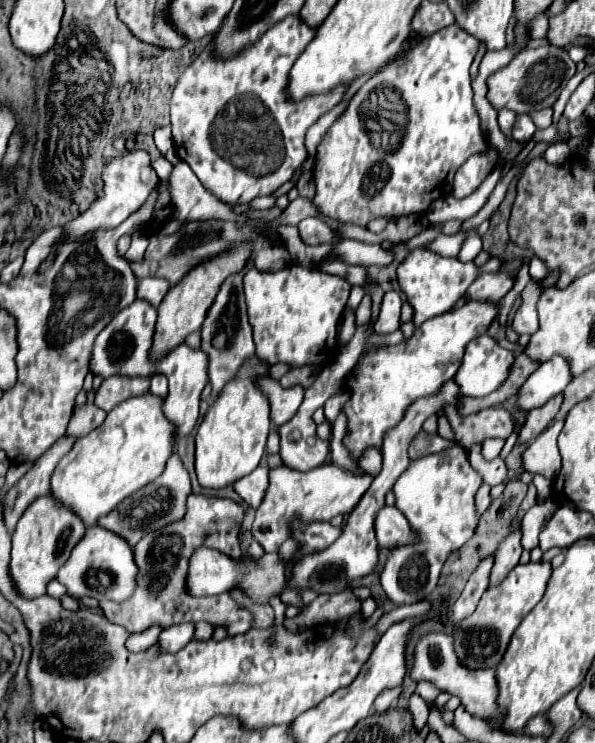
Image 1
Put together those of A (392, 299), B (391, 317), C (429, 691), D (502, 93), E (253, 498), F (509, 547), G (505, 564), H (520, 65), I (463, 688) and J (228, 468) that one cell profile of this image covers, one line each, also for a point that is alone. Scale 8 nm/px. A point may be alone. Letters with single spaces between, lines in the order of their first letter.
A B
C
D H
E
F G
I
J

